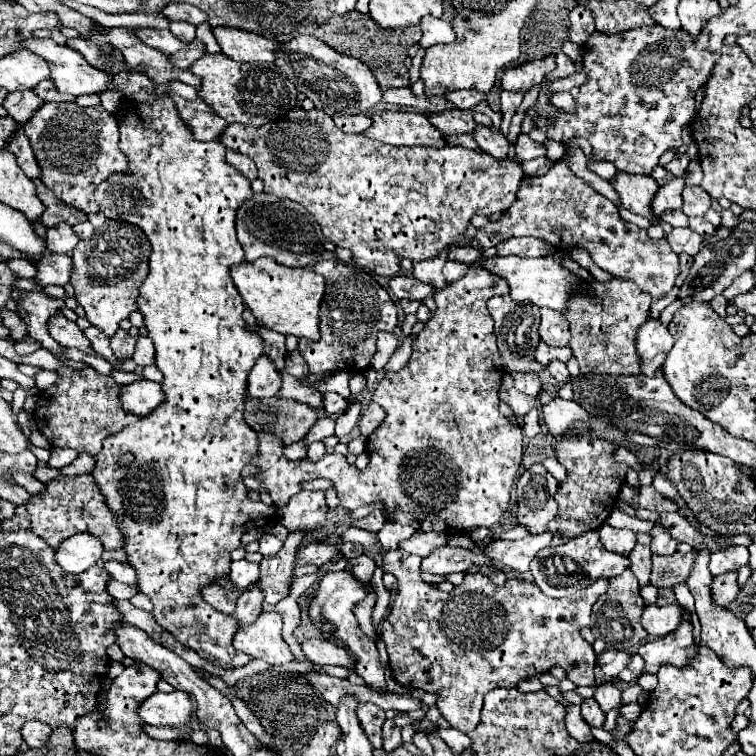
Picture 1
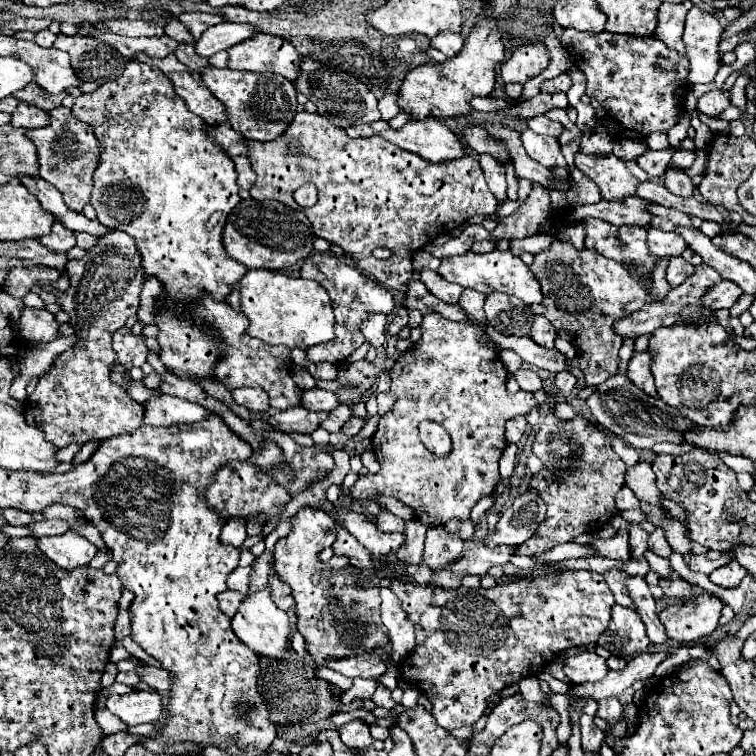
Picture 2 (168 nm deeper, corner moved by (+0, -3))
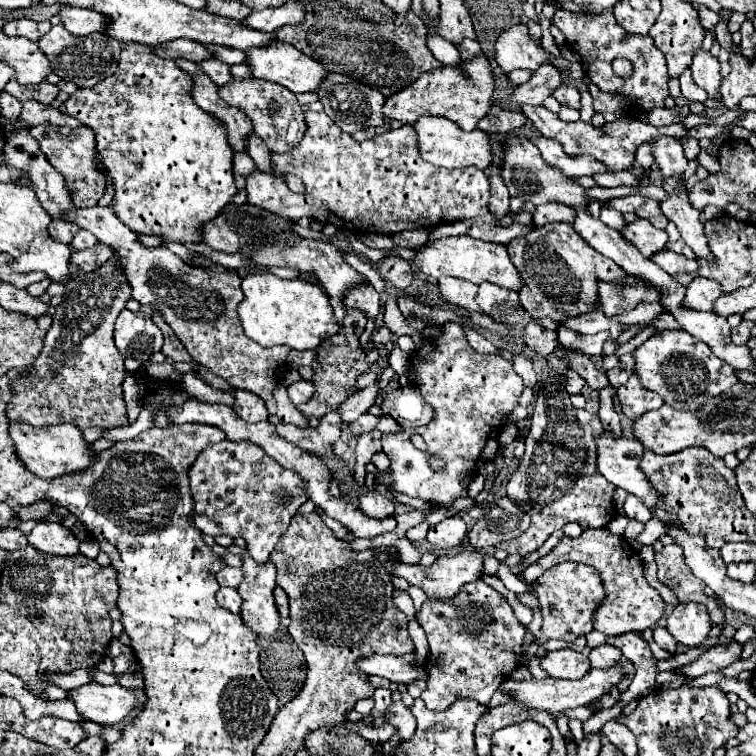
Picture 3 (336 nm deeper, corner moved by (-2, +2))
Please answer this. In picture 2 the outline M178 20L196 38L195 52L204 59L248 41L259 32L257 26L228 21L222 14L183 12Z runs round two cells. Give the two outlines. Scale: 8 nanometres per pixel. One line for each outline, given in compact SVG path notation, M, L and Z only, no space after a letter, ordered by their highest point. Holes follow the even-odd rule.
M183 12L178 17L178 20L181 21L185 27L194 35L194 38L199 39L201 33L209 27L214 27L214 25L220 25L224 23L226 18L223 15L209 15L208 13L200 12Z
M226 20L201 33L201 37L195 43L195 52L198 52L198 55L204 59L210 58L218 52L227 51L234 45L248 41L258 32L257 26Z

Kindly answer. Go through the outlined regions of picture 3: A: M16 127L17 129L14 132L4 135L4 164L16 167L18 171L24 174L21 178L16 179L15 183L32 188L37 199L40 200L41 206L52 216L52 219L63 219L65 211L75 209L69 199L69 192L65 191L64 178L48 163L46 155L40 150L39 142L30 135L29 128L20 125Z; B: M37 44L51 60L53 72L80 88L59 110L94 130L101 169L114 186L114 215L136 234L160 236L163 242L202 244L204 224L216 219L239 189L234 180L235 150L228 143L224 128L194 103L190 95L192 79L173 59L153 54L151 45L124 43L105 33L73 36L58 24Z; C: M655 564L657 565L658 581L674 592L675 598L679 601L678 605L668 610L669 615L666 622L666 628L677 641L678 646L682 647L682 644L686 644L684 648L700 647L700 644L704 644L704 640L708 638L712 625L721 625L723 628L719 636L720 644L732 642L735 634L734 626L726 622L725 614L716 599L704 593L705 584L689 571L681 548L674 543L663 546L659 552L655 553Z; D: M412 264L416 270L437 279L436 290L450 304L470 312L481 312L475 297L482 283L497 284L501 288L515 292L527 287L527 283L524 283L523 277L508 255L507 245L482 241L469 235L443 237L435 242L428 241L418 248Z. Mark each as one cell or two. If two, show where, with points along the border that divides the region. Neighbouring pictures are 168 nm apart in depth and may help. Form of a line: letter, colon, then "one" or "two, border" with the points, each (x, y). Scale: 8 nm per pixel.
A: one
B: two, border (124, 43), (119, 53), (116, 69), (93, 85), (80, 88)
C: two, border (679, 603), (681, 601), (703, 603), (708, 610), (711, 625)
D: two, border (437, 279), (443, 274), (451, 275), (454, 278), (466, 279), (478, 285)

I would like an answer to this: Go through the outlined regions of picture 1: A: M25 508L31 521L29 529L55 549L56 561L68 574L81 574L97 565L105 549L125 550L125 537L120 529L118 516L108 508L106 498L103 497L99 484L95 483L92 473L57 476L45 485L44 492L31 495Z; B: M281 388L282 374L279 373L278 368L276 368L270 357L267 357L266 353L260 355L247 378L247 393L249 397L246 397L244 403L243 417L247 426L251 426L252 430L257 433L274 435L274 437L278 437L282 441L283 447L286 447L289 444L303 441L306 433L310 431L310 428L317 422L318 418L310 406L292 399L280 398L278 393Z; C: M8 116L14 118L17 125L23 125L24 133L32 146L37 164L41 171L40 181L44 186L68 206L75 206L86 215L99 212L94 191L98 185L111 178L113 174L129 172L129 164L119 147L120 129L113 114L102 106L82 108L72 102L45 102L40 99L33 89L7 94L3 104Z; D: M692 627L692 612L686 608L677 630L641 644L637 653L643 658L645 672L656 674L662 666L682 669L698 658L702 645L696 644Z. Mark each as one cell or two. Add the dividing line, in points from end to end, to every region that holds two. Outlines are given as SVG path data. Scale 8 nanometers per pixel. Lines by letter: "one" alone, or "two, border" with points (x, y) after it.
A: two, border (55, 549), (70, 535), (78, 532), (91, 533), (101, 542), (104, 549)
B: two, border (277, 395), (262, 398), (249, 397)
C: two, border (45, 103), (33, 114), (23, 125)
D: one

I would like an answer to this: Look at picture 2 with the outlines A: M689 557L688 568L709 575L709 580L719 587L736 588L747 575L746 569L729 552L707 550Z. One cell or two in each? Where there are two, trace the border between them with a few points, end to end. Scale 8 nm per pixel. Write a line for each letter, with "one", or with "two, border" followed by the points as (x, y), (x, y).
A: two, border (735, 560), (716, 568), (709, 576)

